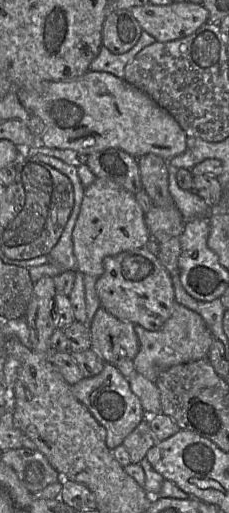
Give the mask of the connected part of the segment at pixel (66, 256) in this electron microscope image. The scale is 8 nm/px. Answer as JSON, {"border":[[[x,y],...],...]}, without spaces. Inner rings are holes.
{"border":[[[76,180],[73,211],[71,212],[59,241],[49,254],[49,262],[28,269],[33,283],[45,276],[54,278],[66,271],[77,271],[72,232],[80,212],[84,189],[84,185]]]}

